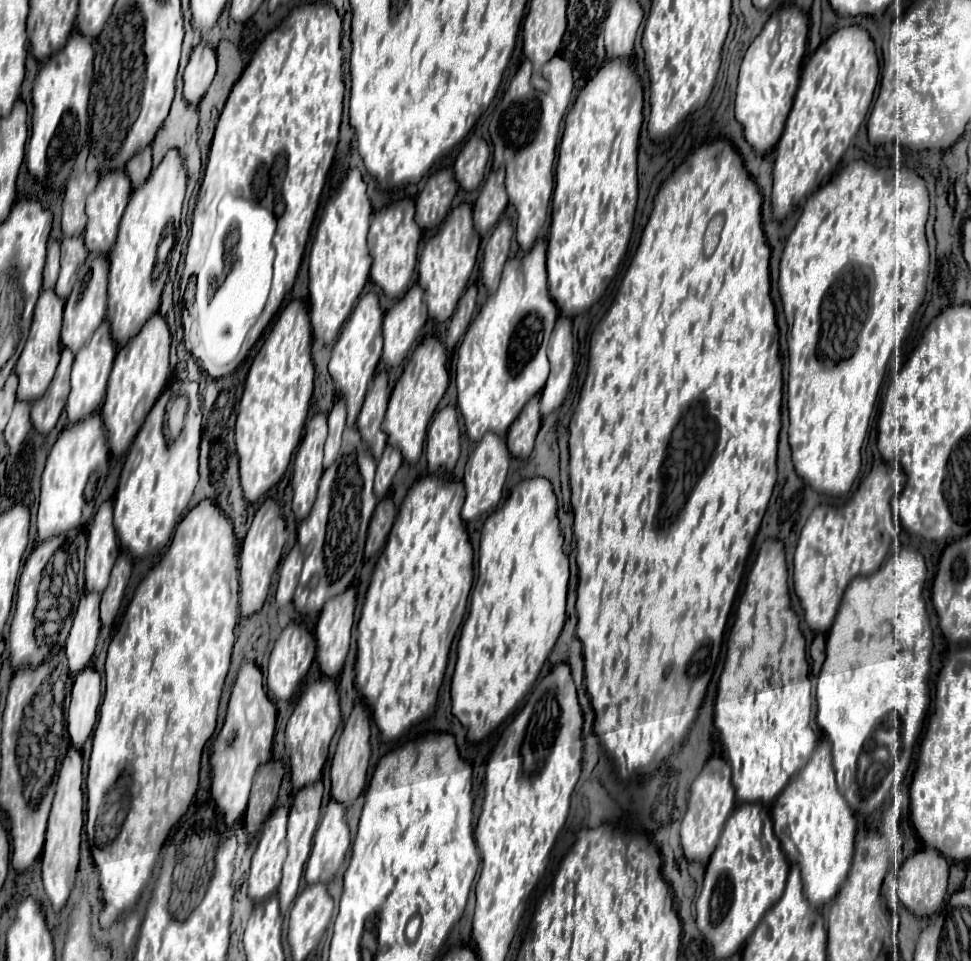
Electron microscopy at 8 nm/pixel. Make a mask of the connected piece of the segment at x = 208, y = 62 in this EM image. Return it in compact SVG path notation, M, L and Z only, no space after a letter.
M204 41L198 43L184 71L184 99L190 105L198 105L206 95L216 75L216 53Z

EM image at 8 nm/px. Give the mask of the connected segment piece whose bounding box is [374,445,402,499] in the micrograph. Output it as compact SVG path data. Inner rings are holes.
M386 447L382 459L378 461L378 471L376 471L376 481L374 481L374 491L378 495L378 499L386 497L390 487L392 487L392 479L396 475L396 471L402 465L402 453L394 447Z

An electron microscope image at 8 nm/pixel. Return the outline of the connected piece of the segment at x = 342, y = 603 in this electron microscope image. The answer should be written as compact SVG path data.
M346 589L338 597L326 601L318 625L316 625L316 643L318 643L318 665L322 673L330 679L338 679L350 649L350 635L354 623L356 593Z

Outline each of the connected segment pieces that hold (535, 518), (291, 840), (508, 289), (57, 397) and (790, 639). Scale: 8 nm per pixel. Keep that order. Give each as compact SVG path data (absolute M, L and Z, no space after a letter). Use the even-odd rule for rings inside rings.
M544 477L520 483L482 527L478 581L452 675L452 715L468 729L468 743L482 741L516 711L562 633L570 577L562 543L556 495Z
M322 781L304 787L296 797L294 797L294 805L290 809L290 819L288 819L288 857L284 863L284 875L282 875L282 883L278 887L278 901L280 901L280 909L282 913L286 913L290 909L290 905L294 903L296 895L298 895L298 887L300 887L300 879L302 879L302 871L304 871L304 863L310 855L310 847L312 847L312 837L314 831L318 827L320 821L320 803L322 803L322 793L324 793L324 785Z
M538 239L532 251L524 259L510 257L506 261L498 291L488 297L488 301L484 303L478 317L468 327L458 347L458 371L456 371L458 411L464 417L466 431L472 441L480 441L486 433L496 433L504 437L510 423L514 421L514 417L518 417L526 401L530 401L534 393L542 391L542 385L546 385L546 377L550 373L546 349L556 319L558 319L558 309L550 299L548 279L546 279L546 241Z
M64 349L62 357L60 357L60 365L56 369L56 375L54 375L48 391L38 401L32 403L30 419L32 419L34 429L42 435L48 435L56 427L60 413L66 405L66 397L70 391L72 363L74 363L74 353L70 349Z
M766 539L758 551L756 563L746 579L744 595L740 597L736 621L728 639L726 665L718 685L714 725L720 731L726 757L732 767L732 783L740 803L772 803L788 785L790 777L806 765L816 749L816 733L810 727L812 683L808 679L808 661L804 637L798 629L798 617L790 609L788 597L788 567L782 541Z

